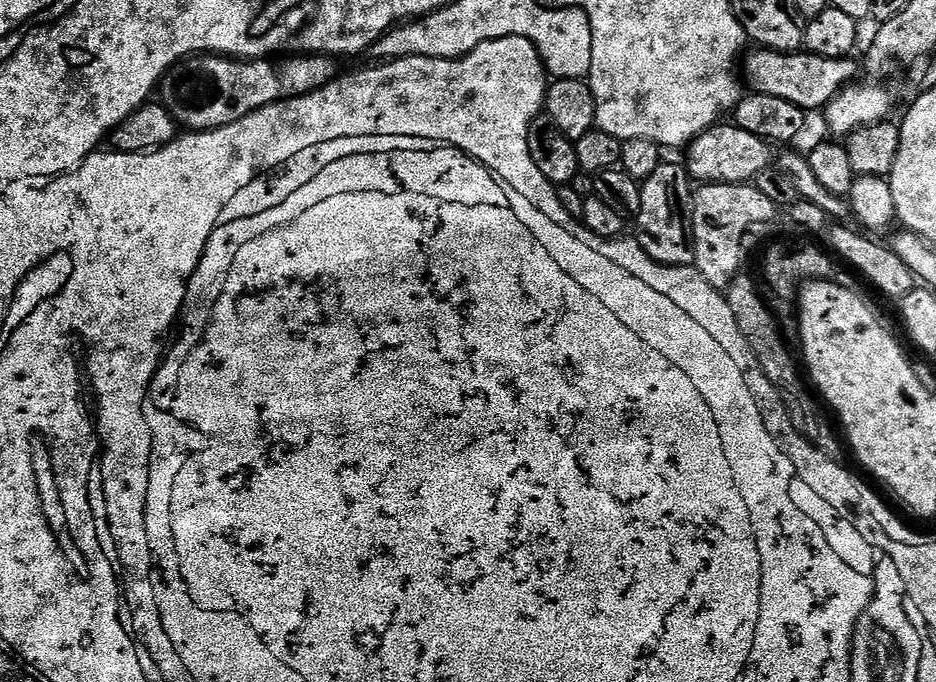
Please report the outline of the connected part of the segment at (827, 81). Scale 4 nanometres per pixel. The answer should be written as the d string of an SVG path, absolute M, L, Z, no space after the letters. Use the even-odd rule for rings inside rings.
M760 48L747 53L742 64L742 72L753 85L755 91L762 94L774 94L774 98L786 98L786 102L794 102L794 106L805 110L817 108L823 110L828 107L833 98L842 89L857 79L855 59L822 58L806 51L771 52L769 48ZM745 72L745 73L744 73Z

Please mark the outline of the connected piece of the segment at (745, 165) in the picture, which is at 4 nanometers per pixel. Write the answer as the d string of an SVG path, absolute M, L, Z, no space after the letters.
M717 122L687 145L688 175L700 184L751 184L762 170L773 167L774 148L769 141L742 130L735 122Z

